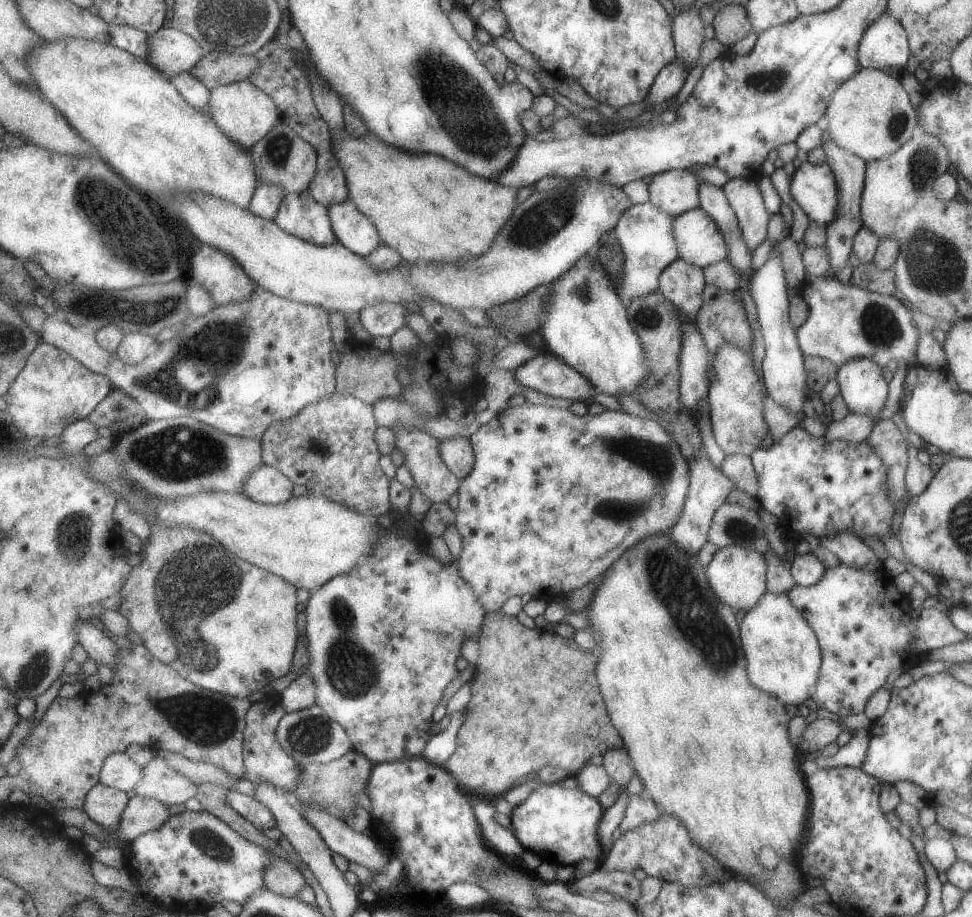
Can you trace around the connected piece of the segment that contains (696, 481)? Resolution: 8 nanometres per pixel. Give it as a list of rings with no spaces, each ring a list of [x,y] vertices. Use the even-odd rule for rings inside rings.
[[[704,452],[694,461],[689,462],[690,484],[680,520],[671,528],[668,536],[675,545],[678,545],[691,557],[698,556],[700,548],[709,541],[708,531],[713,521],[716,510],[722,503],[727,502],[729,494],[737,489],[736,483],[732,482],[720,469],[713,466],[709,456]]]

